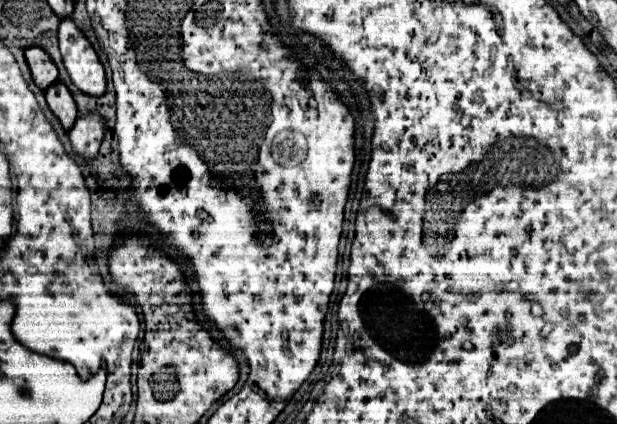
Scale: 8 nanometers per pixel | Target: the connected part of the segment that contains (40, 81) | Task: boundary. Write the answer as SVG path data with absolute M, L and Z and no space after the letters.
M27 48L25 50L25 60L29 64L33 82L41 90L47 90L51 84L57 82L59 74L57 74L57 68L55 68L55 64L53 64L53 60L49 58L47 52L43 52L41 48Z

